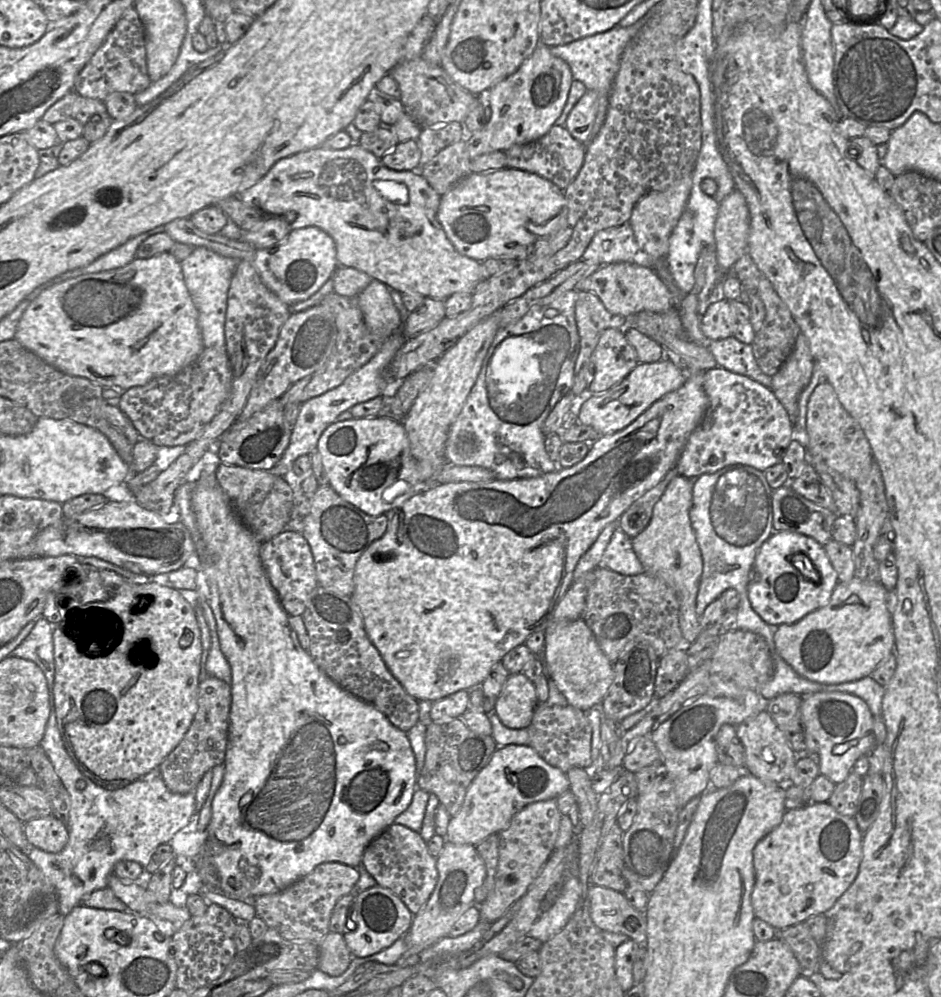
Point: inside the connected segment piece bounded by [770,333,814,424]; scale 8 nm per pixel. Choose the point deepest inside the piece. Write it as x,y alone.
794,375

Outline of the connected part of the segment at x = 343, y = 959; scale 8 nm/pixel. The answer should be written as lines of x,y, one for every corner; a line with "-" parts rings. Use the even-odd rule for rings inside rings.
329,931
319,946
318,969
330,976
341,975
348,968
353,957
344,935

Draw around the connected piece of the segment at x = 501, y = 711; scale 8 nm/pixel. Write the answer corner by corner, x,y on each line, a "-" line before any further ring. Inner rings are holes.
523,673
508,676
494,711
504,726
511,729
527,728
539,702
535,684

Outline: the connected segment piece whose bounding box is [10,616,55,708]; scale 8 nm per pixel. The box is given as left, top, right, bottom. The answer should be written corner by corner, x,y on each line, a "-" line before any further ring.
40,616
30,634
10,655
33,661
41,668
47,679
50,708
55,680
53,632
53,624

